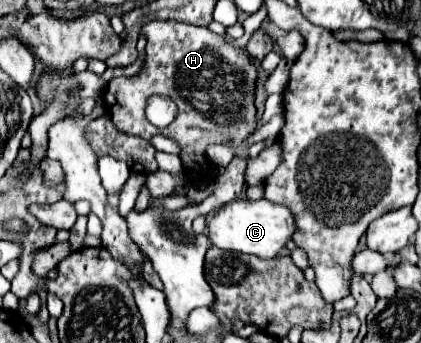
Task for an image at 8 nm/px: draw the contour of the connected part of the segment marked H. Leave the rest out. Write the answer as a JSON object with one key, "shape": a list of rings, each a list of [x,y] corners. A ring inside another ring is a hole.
{"shape":[[[150,21],[142,27],[142,33],[148,37],[148,59],[146,67],[136,77],[116,77],[108,83],[104,103],[112,115],[114,125],[124,131],[128,129],[130,135],[156,135],[162,133],[170,139],[174,139],[180,147],[180,157],[184,163],[184,169],[200,169],[202,175],[206,175],[206,169],[210,167],[204,151],[210,145],[216,143],[228,143],[234,149],[234,157],[244,157],[248,153],[248,145],[244,145],[244,139],[256,131],[256,107],[254,107],[254,91],[256,91],[256,79],[258,79],[258,67],[252,63],[252,59],[246,55],[244,49],[234,47],[232,43],[224,41],[224,37],[212,33],[208,27],[188,25],[180,21]],[[150,95],[168,95],[178,105],[178,117],[174,123],[170,123],[164,129],[154,127],[150,121],[144,119],[144,103]]]}

